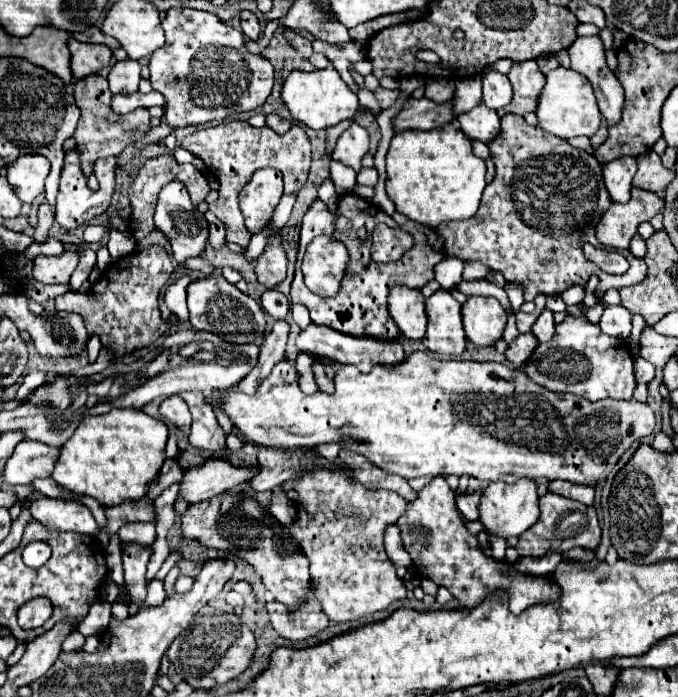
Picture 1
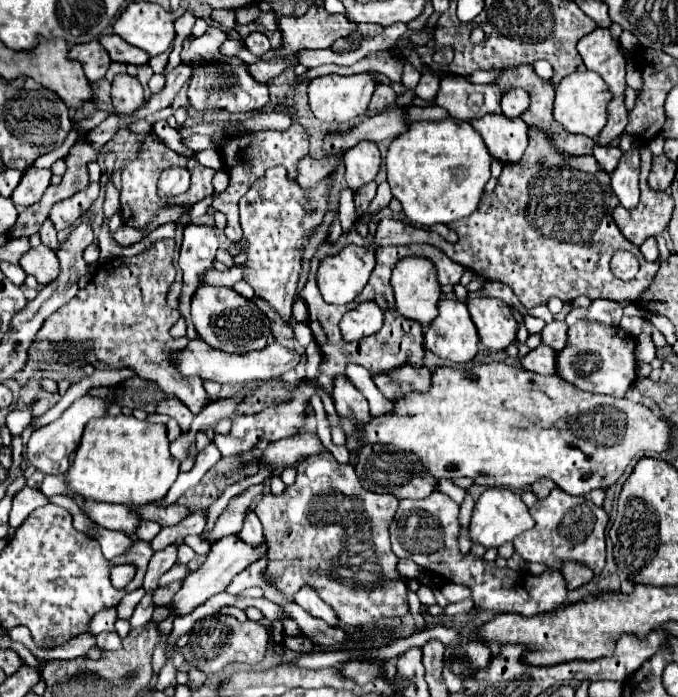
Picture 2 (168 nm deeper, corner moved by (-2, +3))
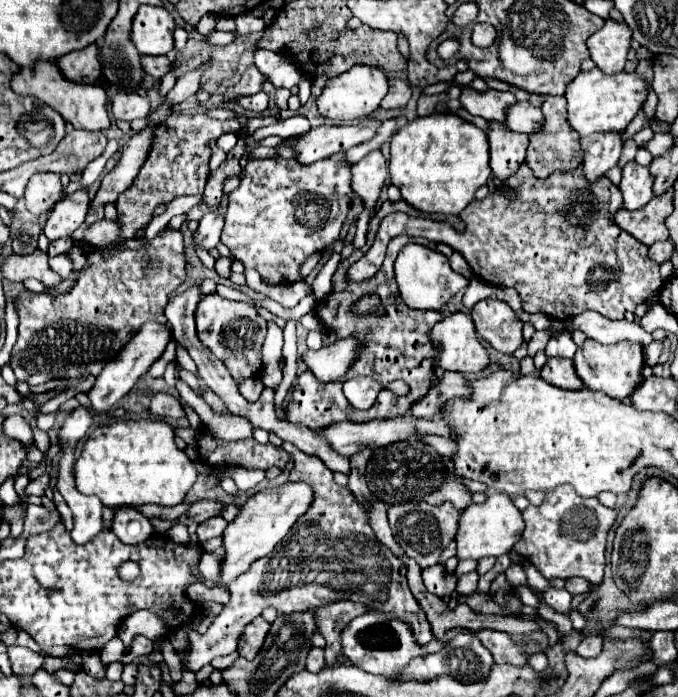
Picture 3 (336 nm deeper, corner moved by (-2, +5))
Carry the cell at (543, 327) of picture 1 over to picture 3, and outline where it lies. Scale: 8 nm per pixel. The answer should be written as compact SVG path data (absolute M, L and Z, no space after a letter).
M564 330L562 334L550 338L550 342L548 342L544 352L546 352L546 358L574 358L576 344L572 342L570 332Z

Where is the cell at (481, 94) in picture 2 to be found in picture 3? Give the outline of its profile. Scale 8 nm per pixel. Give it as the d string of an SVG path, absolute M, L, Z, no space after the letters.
M462 88L460 102L472 116L482 116L484 120L506 124L506 110L512 104L512 94L498 90L478 92L472 88Z

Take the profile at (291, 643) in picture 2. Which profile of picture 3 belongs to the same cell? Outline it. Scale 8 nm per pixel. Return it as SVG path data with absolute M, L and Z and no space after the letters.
M312 648L310 654L308 654L308 660L306 660L306 668L316 674L316 672L320 672L324 666L326 666L326 662L324 662L324 650Z

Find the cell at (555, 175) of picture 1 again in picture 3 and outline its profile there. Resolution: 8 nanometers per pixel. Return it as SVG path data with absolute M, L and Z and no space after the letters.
M522 164L516 176L504 184L516 188L518 198L510 200L502 192L494 192L480 202L473 200L460 212L466 224L462 234L448 222L412 218L402 212L388 214L378 228L370 252L348 270L350 280L370 280L370 272L382 266L386 244L394 236L408 234L452 246L484 282L516 288L526 312L542 312L554 320L566 320L586 310L596 310L610 320L622 320L626 312L634 312L638 304L662 286L660 266L650 260L648 246L638 244L638 240L626 236L614 224L614 214L622 208L622 194L608 178L598 180L594 188L586 188L582 166L568 174L556 172L552 182L552 176L546 180L534 178L528 164Z

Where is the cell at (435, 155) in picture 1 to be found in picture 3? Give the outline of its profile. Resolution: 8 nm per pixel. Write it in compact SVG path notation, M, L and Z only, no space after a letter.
M436 112L426 118L416 118L392 136L390 180L400 188L402 198L420 212L460 214L492 174L486 140L484 130L456 114Z

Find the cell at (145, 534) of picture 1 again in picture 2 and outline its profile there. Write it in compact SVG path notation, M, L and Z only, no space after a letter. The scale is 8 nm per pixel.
M142 520L142 522L140 522L140 526L136 528L136 538L150 542L158 532L160 532L158 522L146 522L146 520Z

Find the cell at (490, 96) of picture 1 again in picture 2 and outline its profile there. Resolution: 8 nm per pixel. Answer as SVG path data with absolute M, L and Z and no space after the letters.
M508 88L502 94L500 106L502 106L502 114L508 118L518 118L522 114L522 110L526 110L528 106L528 94L522 88Z

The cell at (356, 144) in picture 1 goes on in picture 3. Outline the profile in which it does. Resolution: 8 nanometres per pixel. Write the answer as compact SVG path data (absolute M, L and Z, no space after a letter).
M380 150L370 152L352 166L352 190L364 200L366 208L374 208L388 176L388 166Z

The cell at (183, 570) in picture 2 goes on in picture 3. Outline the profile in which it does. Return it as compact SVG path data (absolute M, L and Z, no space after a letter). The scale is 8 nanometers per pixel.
M204 554L200 560L200 572L204 576L204 582L208 586L218 586L220 584L220 564L222 564L222 556L216 554Z

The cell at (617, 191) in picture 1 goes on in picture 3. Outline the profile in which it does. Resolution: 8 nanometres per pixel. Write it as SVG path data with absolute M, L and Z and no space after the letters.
M628 162L622 170L622 182L620 190L624 196L624 208L626 210L640 210L652 200L652 184L654 176L648 168L638 166L636 162Z

